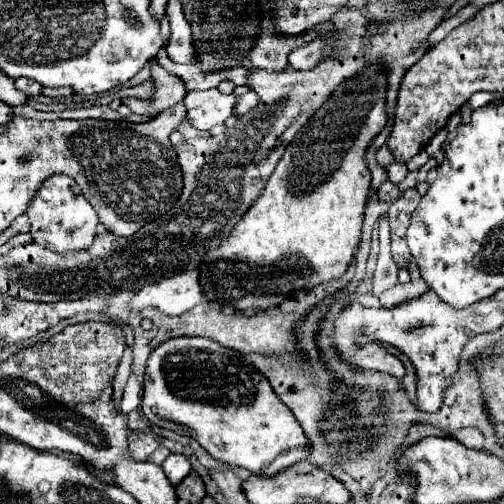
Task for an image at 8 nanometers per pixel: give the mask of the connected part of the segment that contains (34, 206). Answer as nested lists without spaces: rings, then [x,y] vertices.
[[[55,175],[37,189],[37,197],[29,203],[27,217],[31,223],[31,237],[37,245],[55,251],[55,253],[71,253],[71,251],[81,251],[89,249],[93,243],[93,237],[97,235],[97,225],[99,219],[89,205],[89,201],[83,197],[81,189],[75,185],[71,177],[65,175]]]

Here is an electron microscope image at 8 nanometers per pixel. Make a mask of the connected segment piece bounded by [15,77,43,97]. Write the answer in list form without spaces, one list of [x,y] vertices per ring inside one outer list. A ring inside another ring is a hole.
[[[15,79],[15,87],[17,89],[21,89],[21,93],[25,93],[27,97],[31,97],[31,95],[39,95],[41,93],[41,85],[37,85],[37,83],[33,83],[33,81],[29,81],[29,79]]]

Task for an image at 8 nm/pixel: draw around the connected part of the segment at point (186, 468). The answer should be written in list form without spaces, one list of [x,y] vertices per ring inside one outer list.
[[[171,453],[165,461],[163,461],[163,471],[167,475],[167,479],[171,481],[171,485],[179,485],[189,473],[191,473],[191,461],[185,455],[177,455]]]

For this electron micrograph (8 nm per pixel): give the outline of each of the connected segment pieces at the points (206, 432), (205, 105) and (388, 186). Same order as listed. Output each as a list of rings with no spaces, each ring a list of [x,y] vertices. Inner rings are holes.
[[[175,337],[159,345],[145,367],[141,409],[153,425],[193,437],[219,463],[243,467],[253,475],[273,477],[283,469],[289,469],[289,465],[305,461],[313,453],[313,445],[303,427],[293,411],[277,397],[269,379],[245,357],[211,339]]]
[[[207,89],[187,93],[183,103],[187,107],[187,121],[199,131],[209,131],[235,115],[237,97],[223,95],[219,89]]]
[[[385,181],[385,183],[379,187],[377,197],[379,197],[379,201],[383,201],[383,203],[393,203],[393,201],[399,197],[399,187],[393,185],[393,183],[389,183],[389,181]]]

